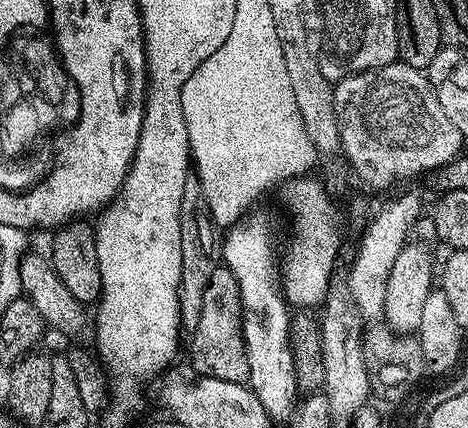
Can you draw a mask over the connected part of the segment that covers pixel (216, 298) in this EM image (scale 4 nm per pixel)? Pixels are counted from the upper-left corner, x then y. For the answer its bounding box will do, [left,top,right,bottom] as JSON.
[190,267,250,384]

